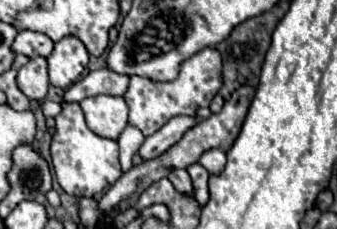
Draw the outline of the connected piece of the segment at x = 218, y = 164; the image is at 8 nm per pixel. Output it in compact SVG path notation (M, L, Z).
M214 149L214 159L200 159L200 165L206 167L210 175L220 175L226 165L226 153L222 153L220 149Z

